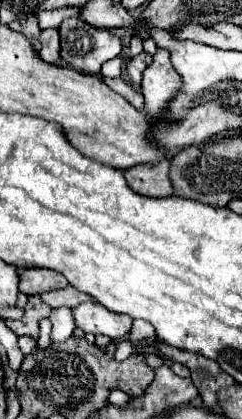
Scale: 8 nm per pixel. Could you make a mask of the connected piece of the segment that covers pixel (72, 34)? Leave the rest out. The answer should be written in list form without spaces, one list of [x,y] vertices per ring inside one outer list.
[[[66,18],[60,24],[60,58],[78,72],[100,74],[106,60],[122,52],[122,42],[110,30],[94,28],[80,18]]]

